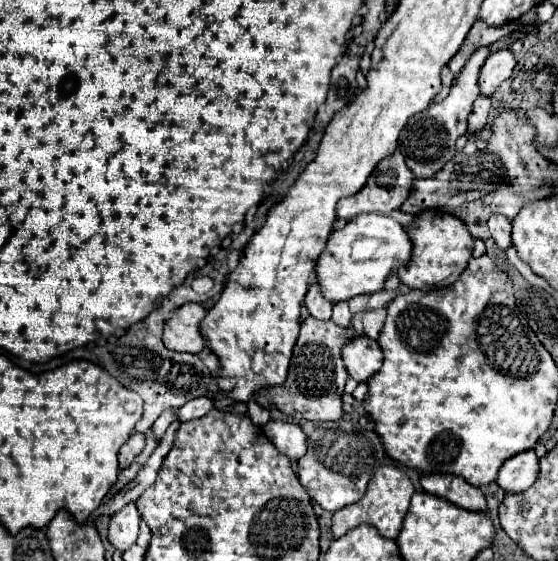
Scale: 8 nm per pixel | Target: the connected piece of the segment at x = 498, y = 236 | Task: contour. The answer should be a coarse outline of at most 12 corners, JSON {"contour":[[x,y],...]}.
{"contour":[[503,215],[489,219],[489,231],[499,249],[509,249],[511,221]]}

